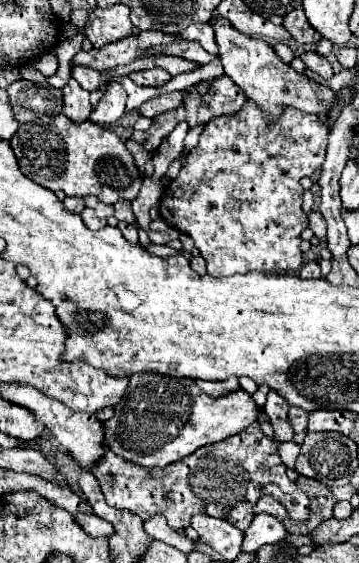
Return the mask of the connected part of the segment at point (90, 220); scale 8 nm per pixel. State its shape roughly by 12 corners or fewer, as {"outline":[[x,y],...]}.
{"outline":[[94,209],[80,213],[84,225],[98,231],[106,225],[104,219],[96,217]]}

